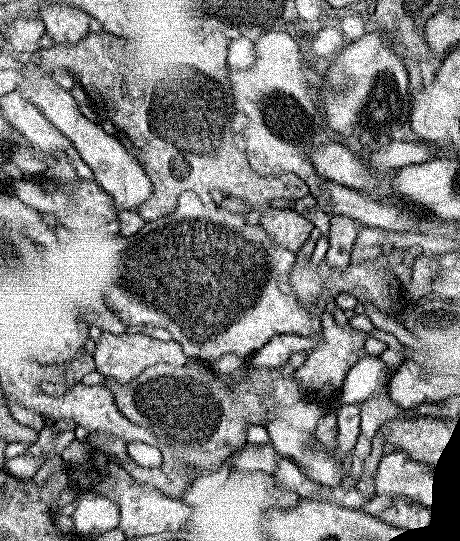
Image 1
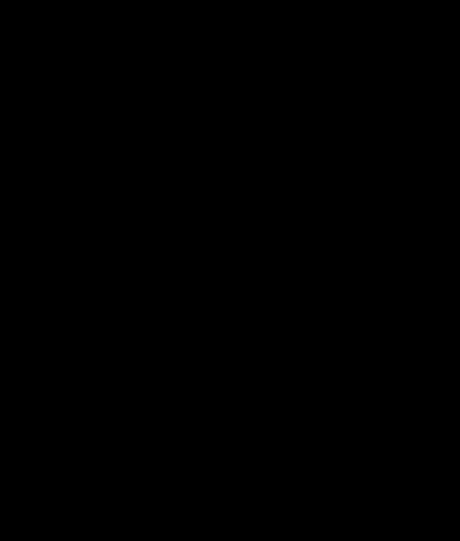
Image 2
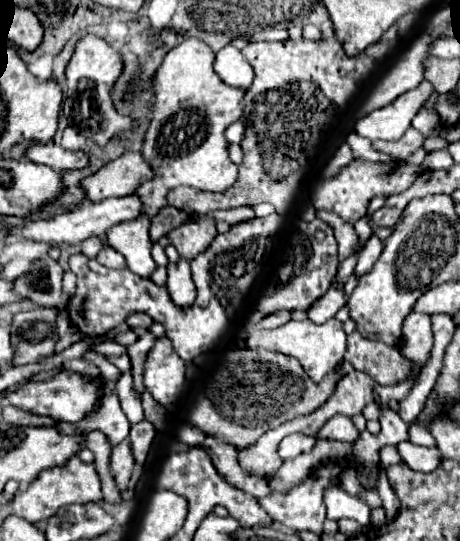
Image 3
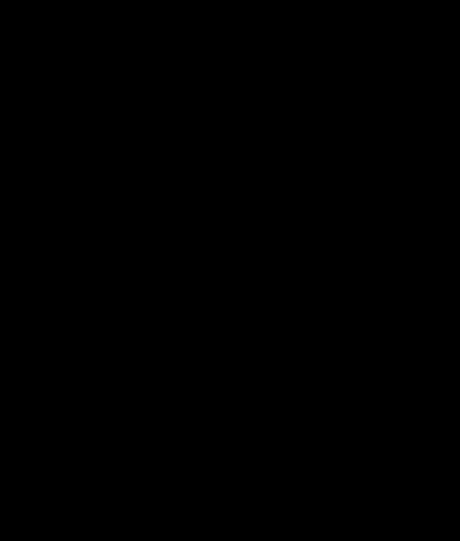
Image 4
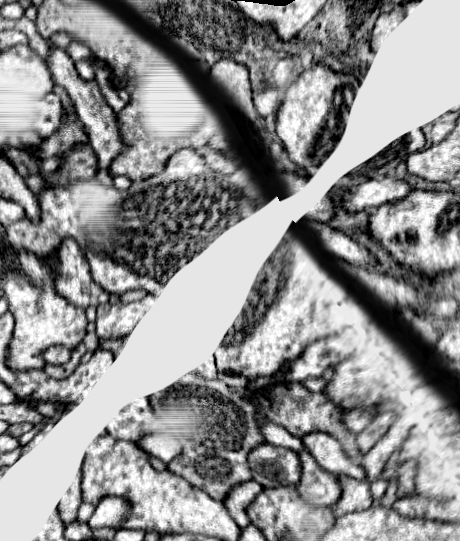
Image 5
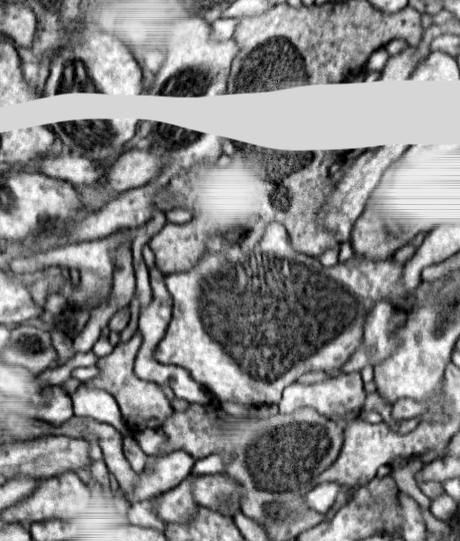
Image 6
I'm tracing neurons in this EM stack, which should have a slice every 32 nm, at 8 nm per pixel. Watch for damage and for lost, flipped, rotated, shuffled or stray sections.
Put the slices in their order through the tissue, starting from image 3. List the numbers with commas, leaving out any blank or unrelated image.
3, 1, 6, 5

